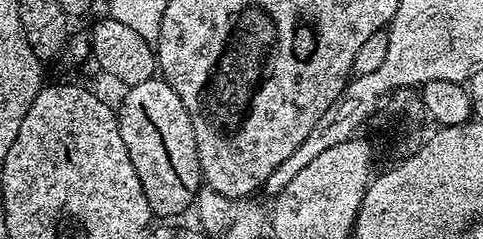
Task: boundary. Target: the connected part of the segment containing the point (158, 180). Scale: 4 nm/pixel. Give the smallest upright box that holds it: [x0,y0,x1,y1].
[117,77,201,221]

